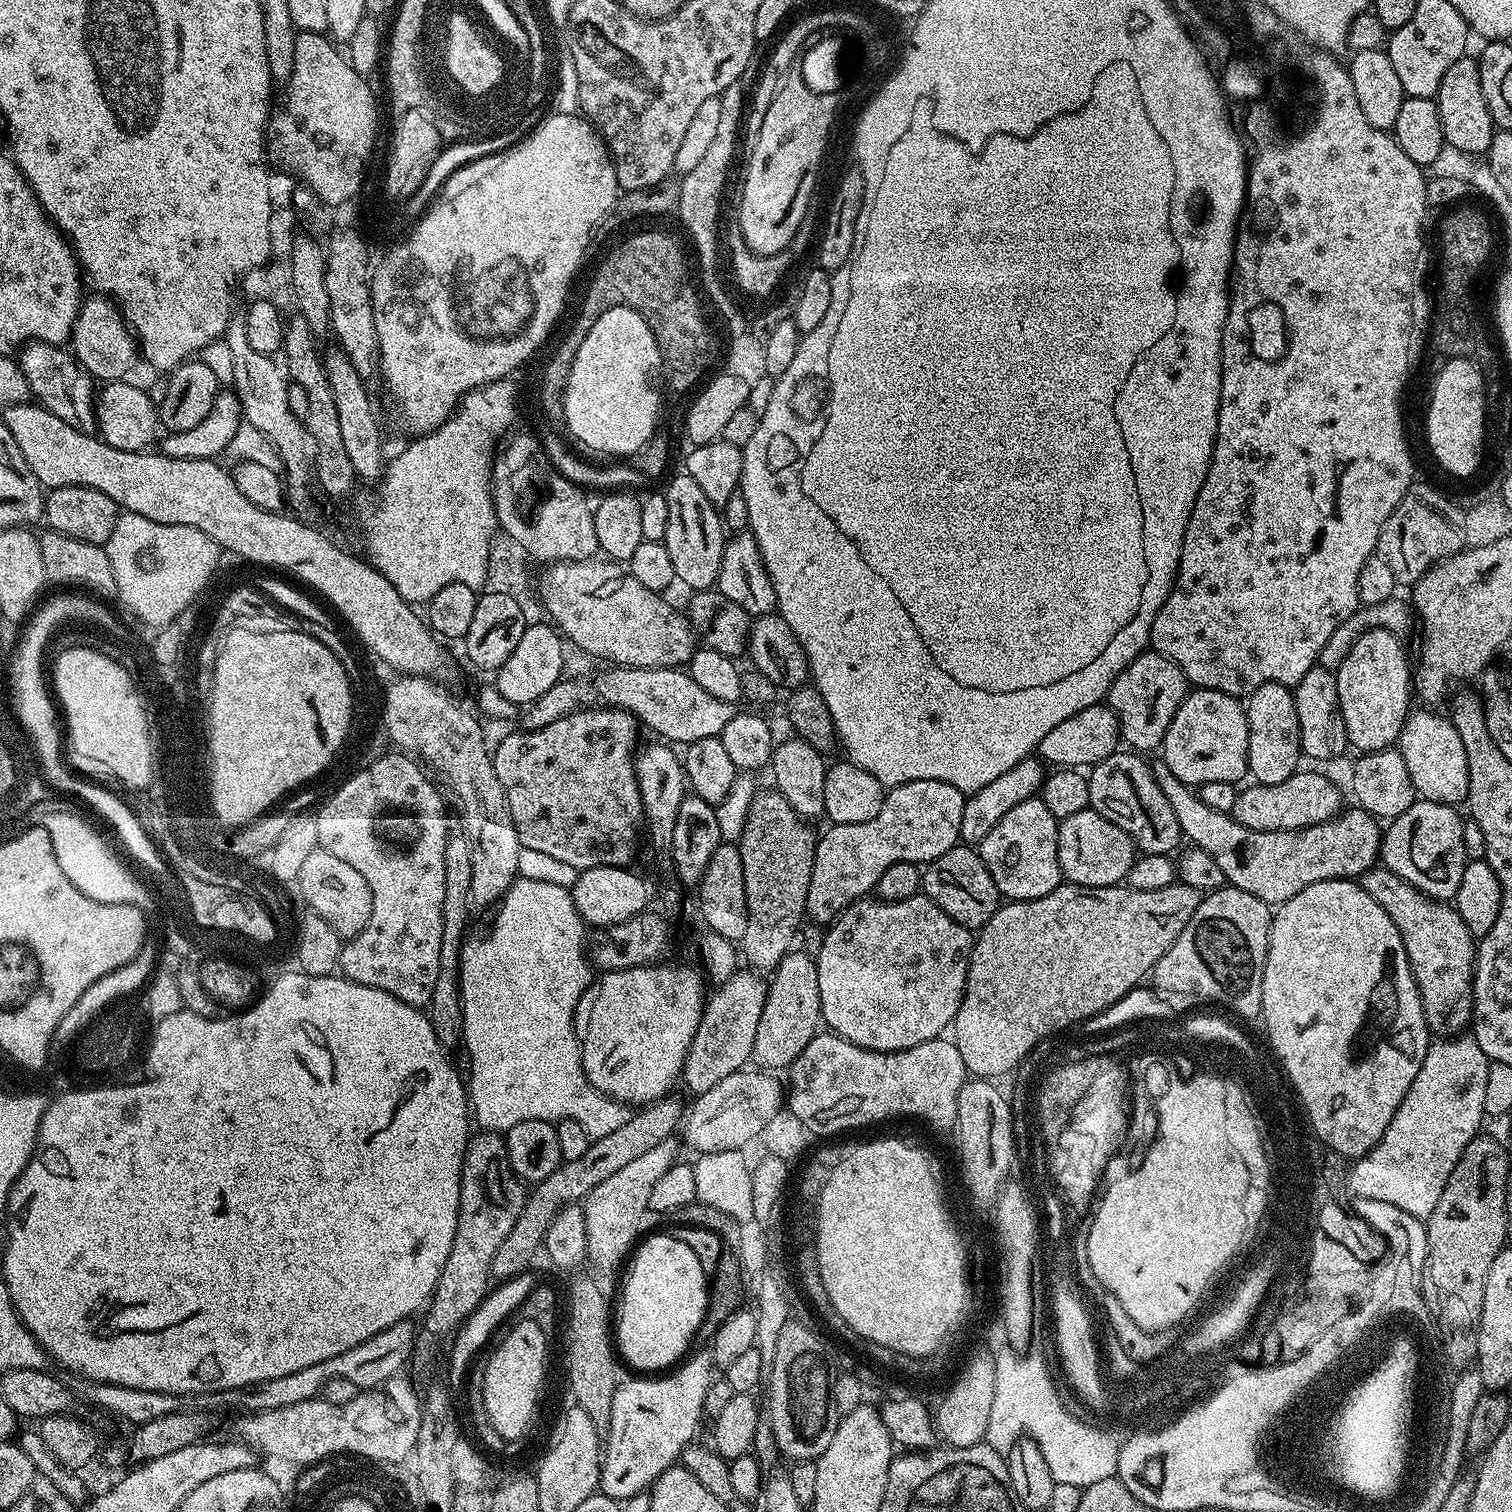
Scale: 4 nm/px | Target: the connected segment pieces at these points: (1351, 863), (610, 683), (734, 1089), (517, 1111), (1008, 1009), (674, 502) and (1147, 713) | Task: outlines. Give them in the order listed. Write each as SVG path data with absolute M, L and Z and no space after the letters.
M1164 759L1152 764L1152 772L1178 817L1183 839L1189 845L1206 850L1206 854L1218 862L1231 887L1254 894L1263 904L1284 904L1314 882L1359 878L1380 860L1381 825L1359 806L1352 806L1349 812L1348 809L1341 811L1333 820L1299 828L1297 832L1252 832L1229 813L1206 806L1189 785L1174 778Z
M604 666L601 672L593 676L580 676L577 680L561 678L542 698L527 705L519 717L518 723L524 732L533 732L539 728L545 728L550 722L558 718L566 718L570 714L579 712L581 708L621 708L624 712L631 713L641 725L644 724L652 732L657 732L659 739L671 742L676 746L687 746L698 742L702 738L714 738L719 736L722 730L726 730L726 722L734 718L738 711L737 705L730 702L722 702L722 698L714 698L707 690L702 690L698 682L688 675L687 671L680 668L625 668L623 666Z
M741 1070L730 1074L730 1078L722 1078L718 1086L706 1090L701 1096L695 1097L686 1112L682 1124L682 1140L696 1151L721 1152L722 1150L740 1150L755 1141L756 1135L775 1115L780 1113L786 1104L786 1092L775 1080L775 1075L764 1070L748 1072Z
M516 879L510 886L508 893L500 899L495 909L496 917L492 920L492 929L488 936L481 940L465 939L461 946L460 960L460 1000L461 1014L464 1016L463 1047L468 1047L468 1072L466 1068L466 1087L470 1101L470 1112L481 1124L483 1131L488 1134L506 1134L518 1122L530 1122L531 1120L573 1120L586 1130L586 1134L592 1140L606 1138L606 1134L619 1130L626 1126L630 1115L629 1109L618 1100L612 1100L609 1096L603 1096L600 1091L586 1078L580 1049L578 1047L578 1029L576 1027L576 1007L582 998L584 991L594 983L593 965L590 963L589 953L586 951L586 925L584 919L578 914L574 906L574 898L569 889L556 886L554 882L532 882L530 880Z
M1062 882L1050 894L1046 894L1037 900L1013 900L1001 903L999 910L975 933L972 945L972 957L968 960L968 981L964 987L964 997L958 1006L958 1014L953 1018L950 1025L950 1039L958 1046L958 1054L962 1054L965 1073L976 1078L996 1078L1004 1076L1013 1069L1015 1062L1024 1060L1026 1056L1051 1032L1059 1028L1068 1028L1071 1024L1086 1022L1091 1016L1097 1016L1104 1012L1114 1002L1118 1002L1133 988L1137 987L1147 977L1148 971L1155 966L1158 958L1174 946L1178 934L1190 922L1194 910L1198 910L1202 894L1194 886L1186 886L1179 882L1173 882L1162 890L1134 890L1127 886L1113 886L1111 888L1091 888L1090 886L1078 886Z
M679 474L669 482L664 492L670 502L670 519L662 543L670 554L677 581L688 590L708 590L719 581L720 563L726 543L726 529L717 505L702 494L702 486L687 474Z
M1151 650L1140 653L1110 686L1106 703L1120 723L1120 739L1129 749L1140 754L1148 754L1151 748L1159 749L1164 743L1164 735L1178 714L1178 706L1188 696L1190 685L1174 662Z

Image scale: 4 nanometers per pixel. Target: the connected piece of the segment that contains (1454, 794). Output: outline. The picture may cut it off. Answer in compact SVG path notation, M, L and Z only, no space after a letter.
M1436 710L1424 711L1428 712L1409 711L1398 741L1398 751L1406 762L1406 770L1410 770L1410 782L1414 782L1419 799L1453 806L1463 805L1468 799L1470 774L1462 738L1458 738L1458 730L1454 730L1447 715L1439 716Z

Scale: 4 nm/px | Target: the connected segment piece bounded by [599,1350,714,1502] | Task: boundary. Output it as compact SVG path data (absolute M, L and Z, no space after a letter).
M708 1350L698 1353L693 1360L687 1360L659 1378L625 1379L617 1385L614 1402L610 1406L610 1422L602 1440L599 1491L603 1495L623 1502L634 1498L634 1494L648 1492L652 1483L667 1468L673 1467L679 1461L682 1450L697 1439L696 1431L700 1428L700 1418L705 1415L703 1403L706 1392L714 1379L714 1361L711 1351Z

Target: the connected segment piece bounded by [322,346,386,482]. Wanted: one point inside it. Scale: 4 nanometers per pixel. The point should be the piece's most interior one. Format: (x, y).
(361, 432)

